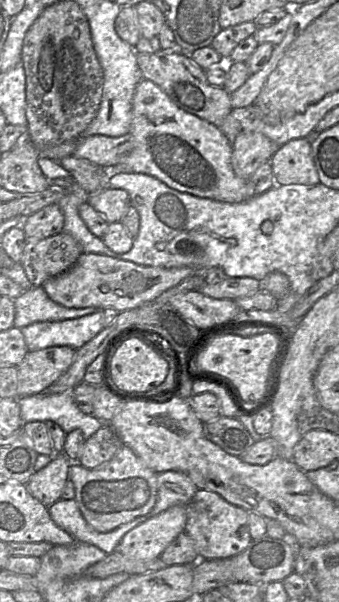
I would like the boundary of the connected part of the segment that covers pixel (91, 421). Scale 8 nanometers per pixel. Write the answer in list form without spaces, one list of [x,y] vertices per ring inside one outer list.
[[[72,390],[23,396],[18,398],[18,403],[22,425],[31,421],[51,420],[66,434],[80,429],[86,440],[104,424],[94,415],[85,414],[77,407],[72,397]]]

